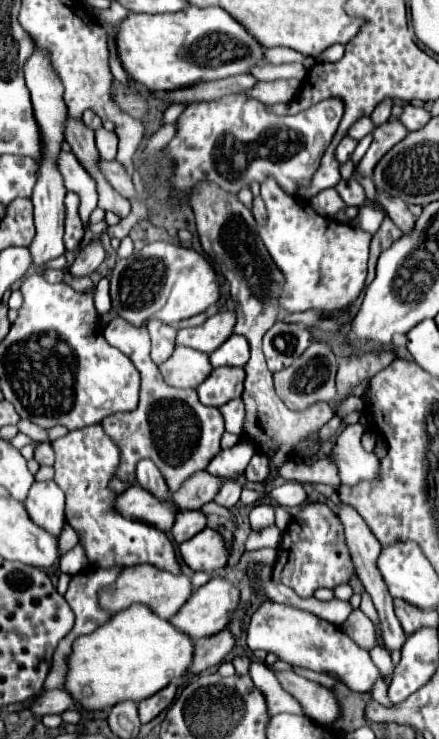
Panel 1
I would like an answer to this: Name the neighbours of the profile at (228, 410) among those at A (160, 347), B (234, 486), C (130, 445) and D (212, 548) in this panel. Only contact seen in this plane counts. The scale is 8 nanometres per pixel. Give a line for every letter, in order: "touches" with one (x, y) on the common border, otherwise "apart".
A: apart
B: apart
C: touches (223, 419)
D: apart

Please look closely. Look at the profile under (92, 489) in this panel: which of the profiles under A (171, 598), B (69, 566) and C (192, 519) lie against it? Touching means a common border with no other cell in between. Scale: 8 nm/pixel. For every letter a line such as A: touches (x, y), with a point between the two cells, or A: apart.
A: touches (155, 567)
B: touches (83, 551)
C: touches (170, 539)

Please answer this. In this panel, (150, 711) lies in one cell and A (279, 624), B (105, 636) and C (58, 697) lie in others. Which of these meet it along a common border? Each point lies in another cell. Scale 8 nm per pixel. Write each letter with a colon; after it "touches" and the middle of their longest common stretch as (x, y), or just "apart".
A: apart
B: touches (157, 691)
C: apart

